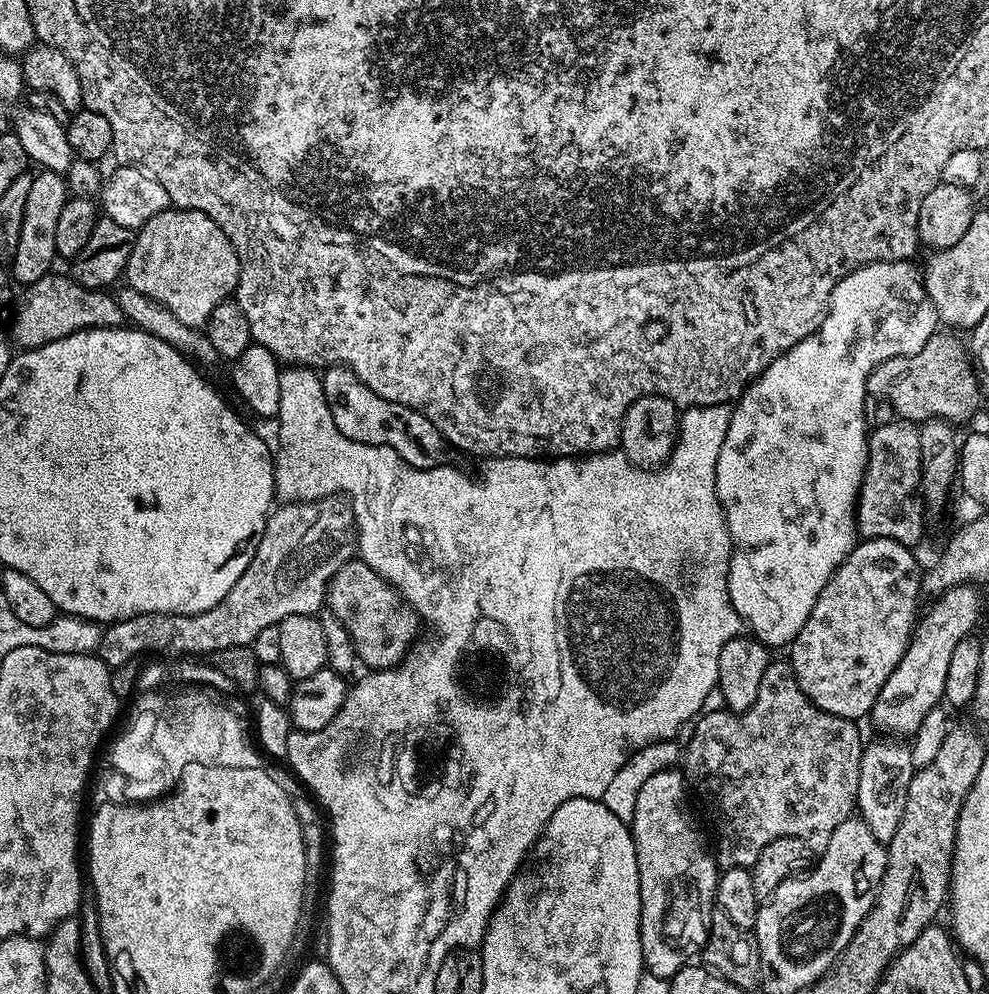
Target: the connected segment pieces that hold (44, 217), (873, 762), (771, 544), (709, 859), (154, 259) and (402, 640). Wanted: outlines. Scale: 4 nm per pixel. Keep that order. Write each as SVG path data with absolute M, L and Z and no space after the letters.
M47 170L37 171L30 182L30 195L26 198L22 230L18 238L16 257L10 265L10 276L20 286L38 282L38 278L49 275L53 271L52 263L58 260L54 246L54 233L58 226L58 218L62 214L62 206L70 199L70 193L65 184L65 177L59 172Z
M880 738L865 747L860 763L860 777L858 778L858 794L856 808L859 819L870 826L870 832L882 845L894 838L898 831L898 822L902 822L902 810L906 810L906 794L910 790L912 781L912 750L907 743L896 738Z
M883 260L854 270L846 278L842 278L842 282L838 282L838 286L834 286L832 291L832 303L824 319L824 327L807 336L802 342L798 342L798 346L783 352L774 362L770 362L770 366L766 366L766 370L745 388L732 408L730 426L726 430L726 438L722 442L716 467L718 502L724 511L728 532L732 535L733 550L728 571L728 593L736 613L742 617L750 632L752 628L751 635L769 649L787 649L791 645L802 630L802 626L806 626L806 618L810 618L814 602L818 602L826 582L830 582L830 578L842 566L842 562L856 549L858 543L856 502L860 498L860 487L864 482L864 471L868 465L870 423L868 424L867 418L864 417L864 400L869 399L868 379L872 371L887 360L893 360L895 356L918 354L918 350L922 350L922 346L926 346L926 342L930 342L930 338L938 331L936 308L928 308L930 297L924 300L924 308L912 308L912 300L908 300L908 308L904 308L904 304L900 304L900 292L896 292L896 288L888 288L888 284L908 284L908 288L916 288L916 292L920 292L924 287L924 277L916 280L916 273L919 270L920 268L912 260Z
M679 767L675 768L667 768L666 770L658 770L658 774L653 774L645 784L642 786L642 790L638 790L638 799L634 806L634 818L630 821L630 827L632 829L632 841L634 842L634 854L638 858L638 882L640 883L640 941L642 942L642 958L644 959L644 966L647 972L650 974L654 974L655 976L663 976L665 978L671 978L675 972L678 970L682 970L684 968L684 965L689 963L693 958L699 957L701 955L702 949L705 944L708 942L708 929L710 927L709 921L706 919L706 912L704 916L704 899L709 899L710 892L708 889L708 892L706 889L704 889L704 884L708 884L708 886L715 885L717 879L718 879L718 865L716 863L716 857L713 855L713 853L710 851L709 845L708 848L706 845L704 845L704 840L702 837L699 836L698 833L696 833L696 828L694 825L692 825L692 820L690 817L688 817L688 804L686 801L684 801L684 788L686 789L686 777L681 771Z
M169 206L162 214L143 224L135 233L135 238L134 250L130 250L130 262L124 267L127 287L166 306L166 310L170 310L178 322L186 322L186 326L191 328L203 329L214 314L214 306L235 293L240 282L240 259L230 238L226 238L226 234L222 234L222 230L206 214L193 208Z
M359 558L346 562L342 566L342 570L338 570L338 574L334 574L328 587L326 608L334 618L338 618L342 622L342 626L346 626L346 630L354 642L357 661L363 667L365 664L365 669L368 670L396 667L408 655L417 639L416 631L422 628L422 621L412 606L400 597L400 593L387 580L383 580L373 568L366 566L366 562Z

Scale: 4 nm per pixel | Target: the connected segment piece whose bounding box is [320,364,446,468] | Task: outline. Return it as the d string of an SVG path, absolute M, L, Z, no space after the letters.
M343 364L323 369L320 381L334 426L338 426L346 438L370 446L386 446L397 452L411 468L438 468L445 463L444 435L438 426L434 426L434 422L430 422L430 418L418 414L418 410L382 399Z

